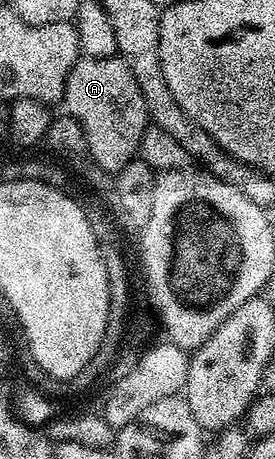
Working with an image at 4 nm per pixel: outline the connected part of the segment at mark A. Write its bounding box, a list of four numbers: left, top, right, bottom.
[62,56,149,172]

